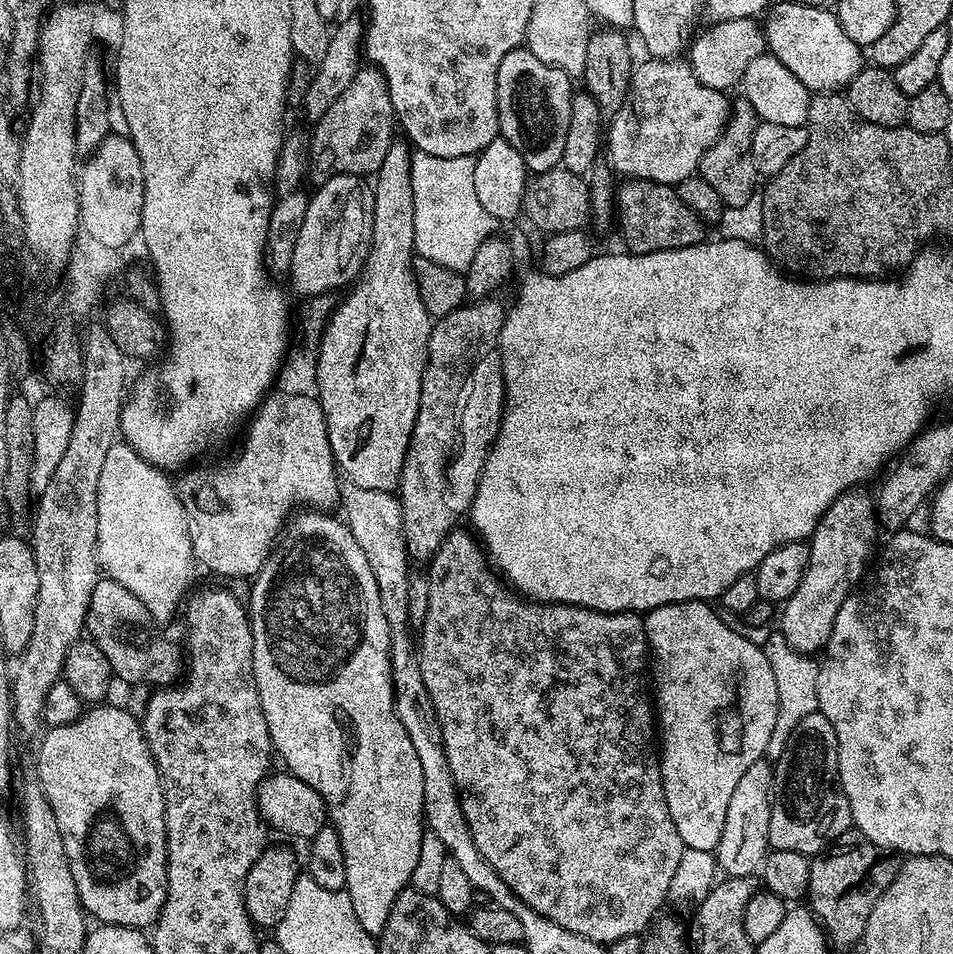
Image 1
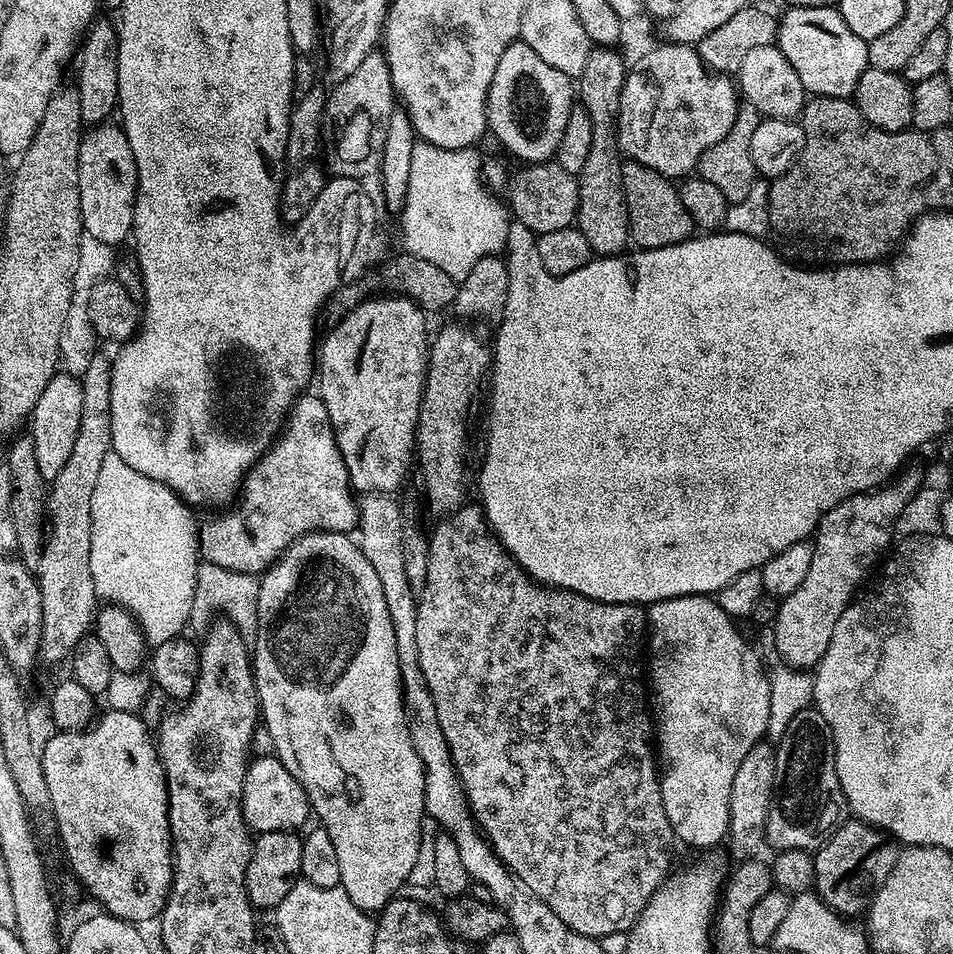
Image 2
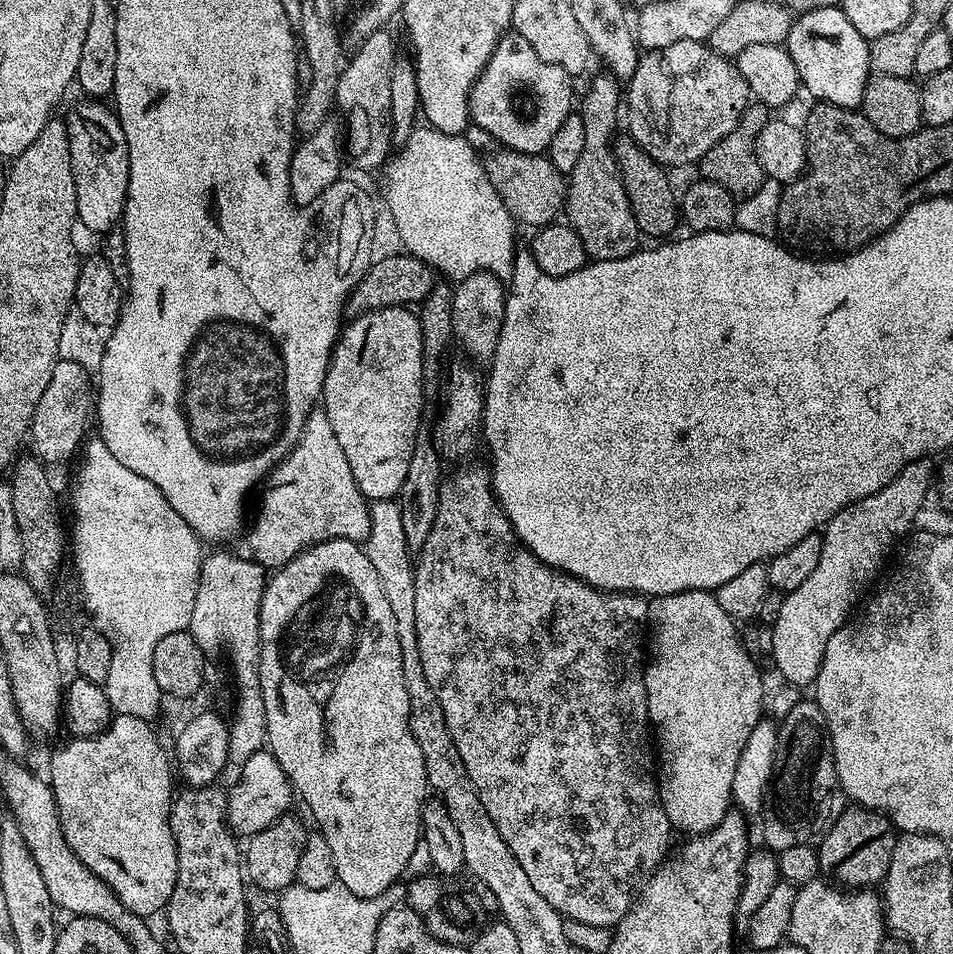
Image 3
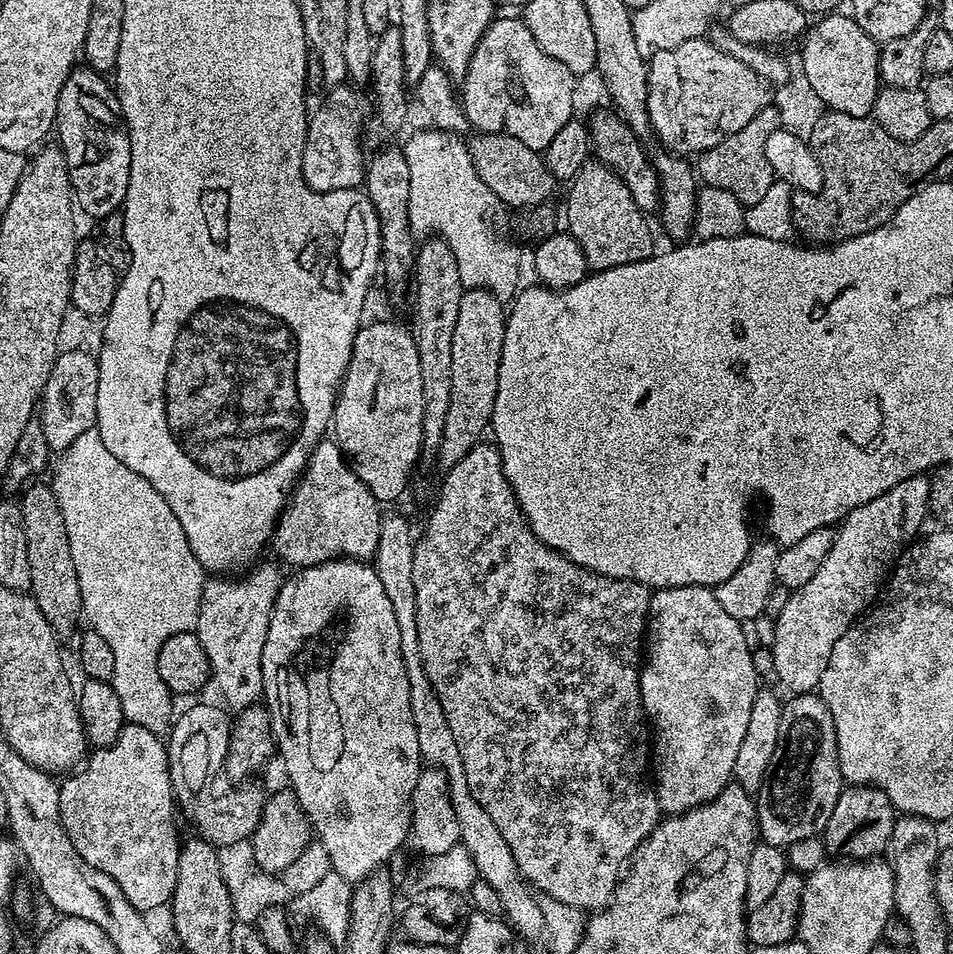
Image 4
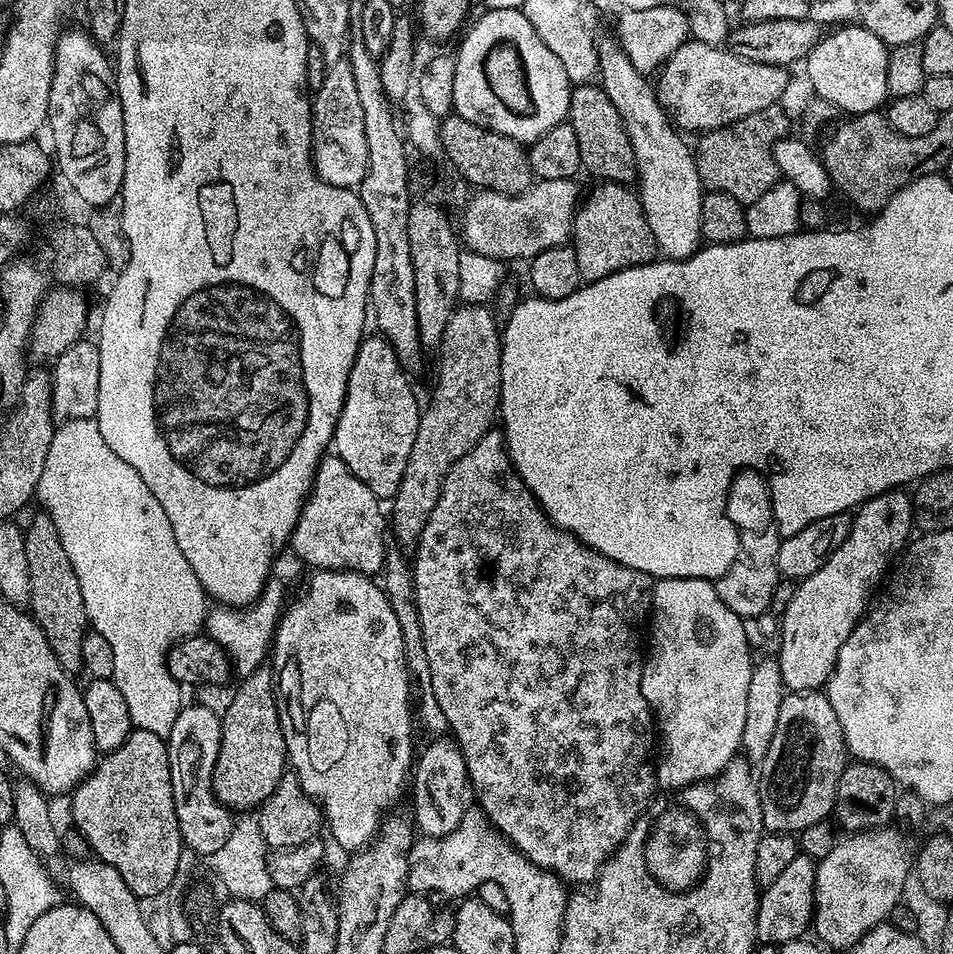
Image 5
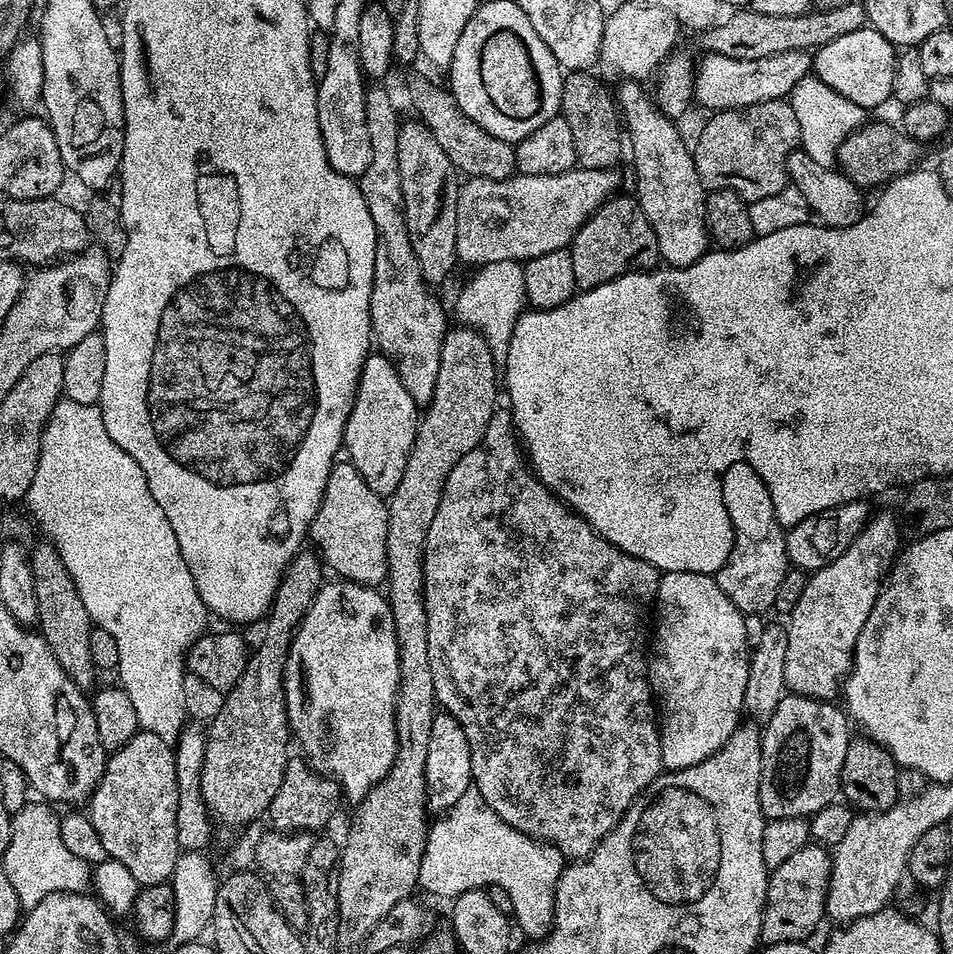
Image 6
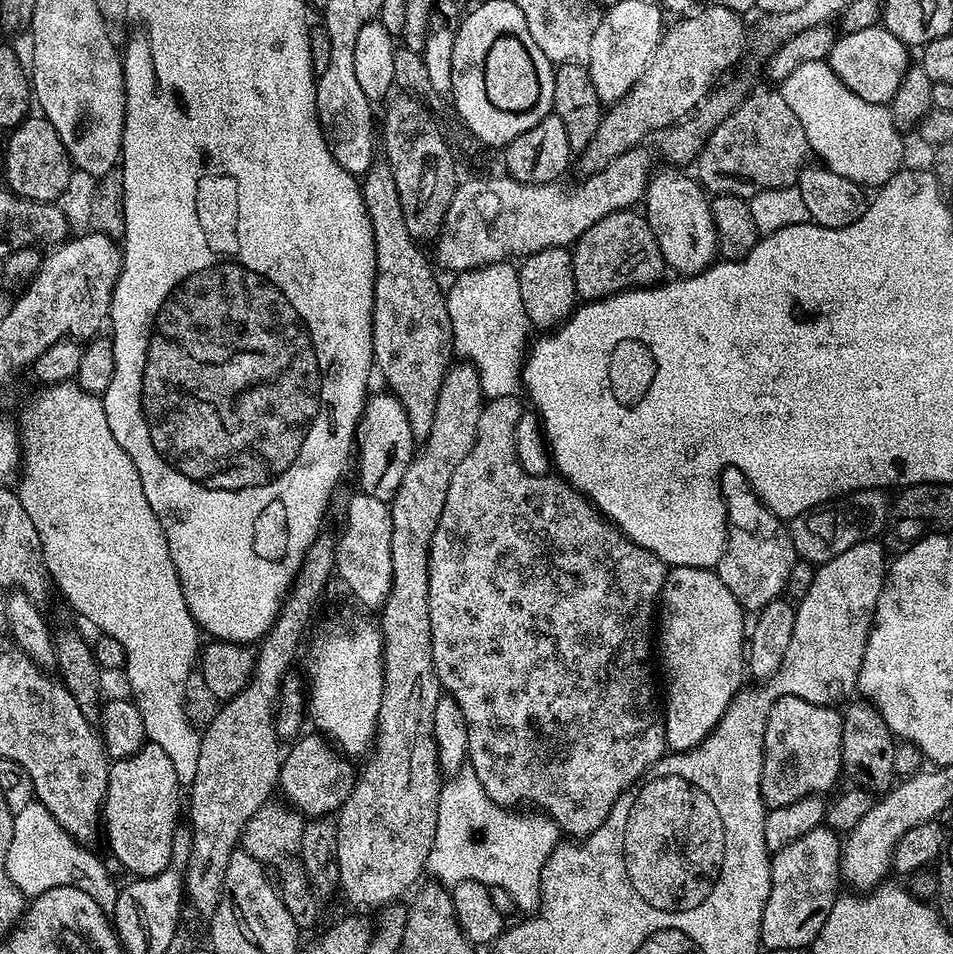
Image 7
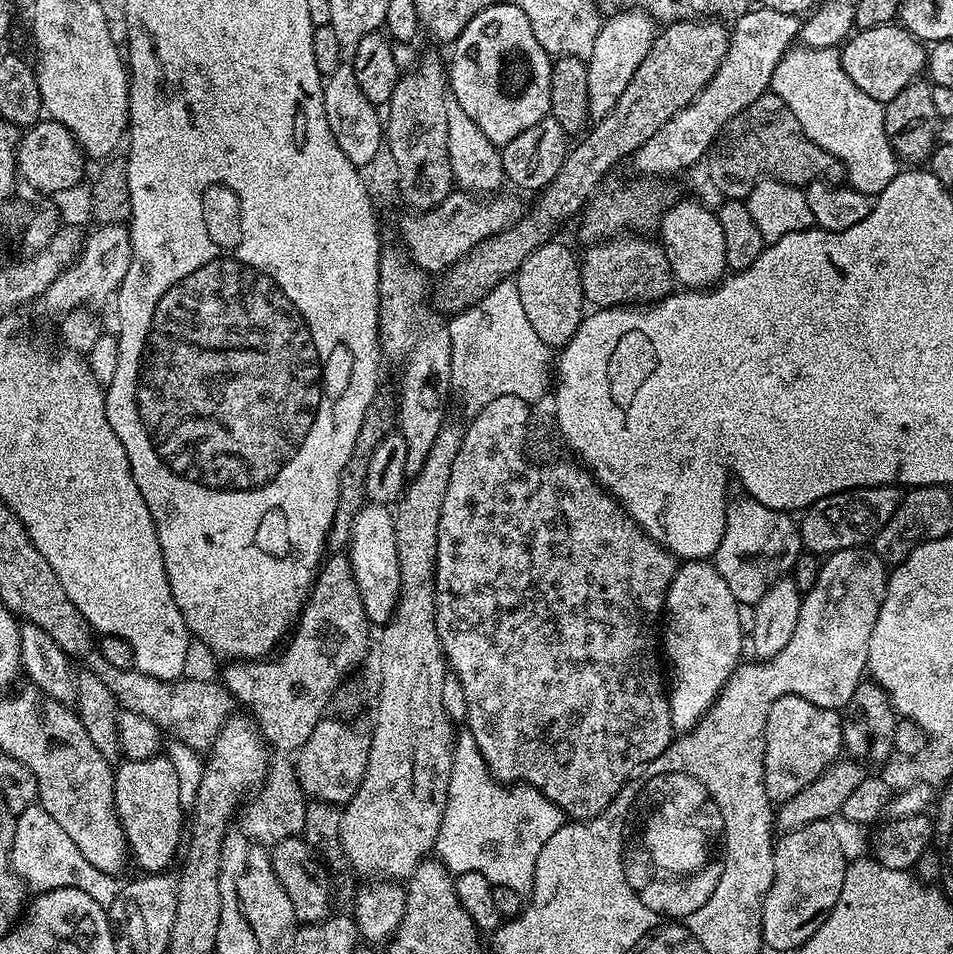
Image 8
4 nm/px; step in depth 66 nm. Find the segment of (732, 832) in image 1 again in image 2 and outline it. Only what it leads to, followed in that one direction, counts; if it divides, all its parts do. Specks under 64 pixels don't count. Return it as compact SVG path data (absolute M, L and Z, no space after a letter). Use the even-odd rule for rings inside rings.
M758 742L742 758L742 766L738 766L738 774L734 774L734 786L730 786L730 822L726 845L737 857L737 861L755 857L760 843L765 843L764 831L768 825L770 802L774 790L774 770L776 769L776 749L771 743Z

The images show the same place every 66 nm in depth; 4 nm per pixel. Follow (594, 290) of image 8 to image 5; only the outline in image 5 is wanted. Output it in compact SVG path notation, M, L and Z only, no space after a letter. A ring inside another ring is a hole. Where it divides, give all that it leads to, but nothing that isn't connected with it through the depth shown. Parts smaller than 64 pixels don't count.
M600 182L592 193L583 197L572 219L570 247L578 258L581 281L601 280L615 272L634 266L651 264L657 259L658 249L650 222L646 222L639 195L631 187L615 182Z

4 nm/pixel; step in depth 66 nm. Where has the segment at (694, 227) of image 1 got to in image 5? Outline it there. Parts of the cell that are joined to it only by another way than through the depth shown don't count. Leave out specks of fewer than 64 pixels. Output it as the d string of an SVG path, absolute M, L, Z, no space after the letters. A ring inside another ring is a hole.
M589 82L573 87L566 123L572 127L574 134L578 134L580 162L585 173L597 176L595 179L600 182L615 182L625 186L631 185L637 179L630 134L626 134L626 126L622 126L622 114L614 110L614 102L606 98L599 83Z

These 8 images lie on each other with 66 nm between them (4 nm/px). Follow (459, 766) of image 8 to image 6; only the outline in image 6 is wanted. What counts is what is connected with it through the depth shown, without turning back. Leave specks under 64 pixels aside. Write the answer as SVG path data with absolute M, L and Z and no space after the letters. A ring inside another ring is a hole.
M470 787L454 806L431 825L420 859L418 884L432 896L455 898L466 890L502 886L514 905L511 919L528 938L543 938L552 928L554 894L560 873L566 867L566 857L551 844L514 830L490 806L476 787Z

